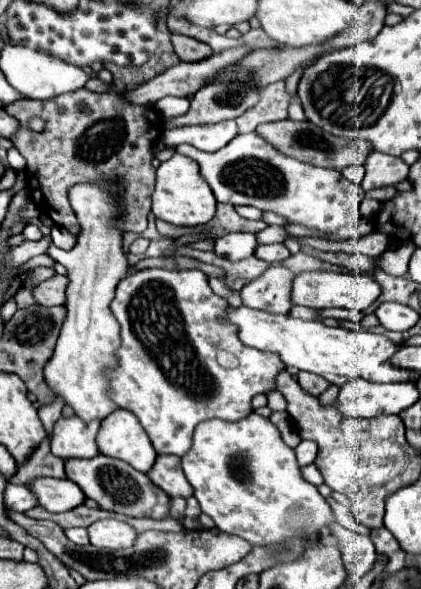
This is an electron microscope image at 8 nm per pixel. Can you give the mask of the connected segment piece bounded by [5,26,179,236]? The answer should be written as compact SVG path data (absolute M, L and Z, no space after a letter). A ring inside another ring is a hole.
M161 26L159 50L149 62L145 62L145 66L119 68L113 64L103 64L113 74L113 82L107 92L99 94L81 88L73 94L63 94L53 102L21 98L5 106L5 110L21 122L21 130L13 136L13 146L27 160L27 190L43 216L51 218L57 226L63 226L73 236L77 236L79 226L67 200L67 188L75 182L123 178L125 211L123 220L117 226L126 232L143 232L147 228L147 216L151 212L151 192L155 186L155 168L151 164L155 158L153 144L161 138L163 120L157 116L153 106L135 106L127 102L125 94L159 76L177 62L179 56L173 52L171 32ZM31 118L45 120L45 130L33 132L29 128Z

